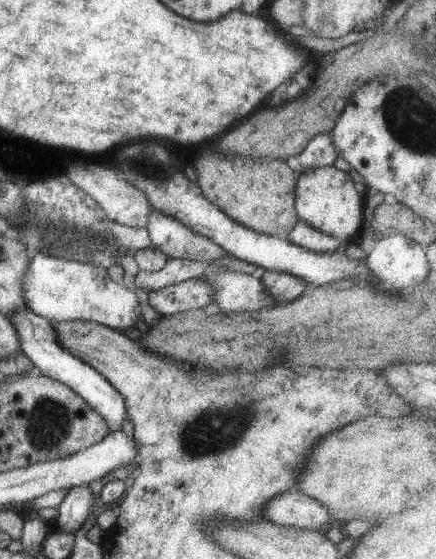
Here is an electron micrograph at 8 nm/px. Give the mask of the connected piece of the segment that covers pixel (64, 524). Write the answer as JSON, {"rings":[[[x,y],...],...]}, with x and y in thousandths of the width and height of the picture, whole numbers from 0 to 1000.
{"rings":[[[174,869],[135,903],[128,932],[140,953],[177,953],[211,916],[218,886],[204,869]]]}

